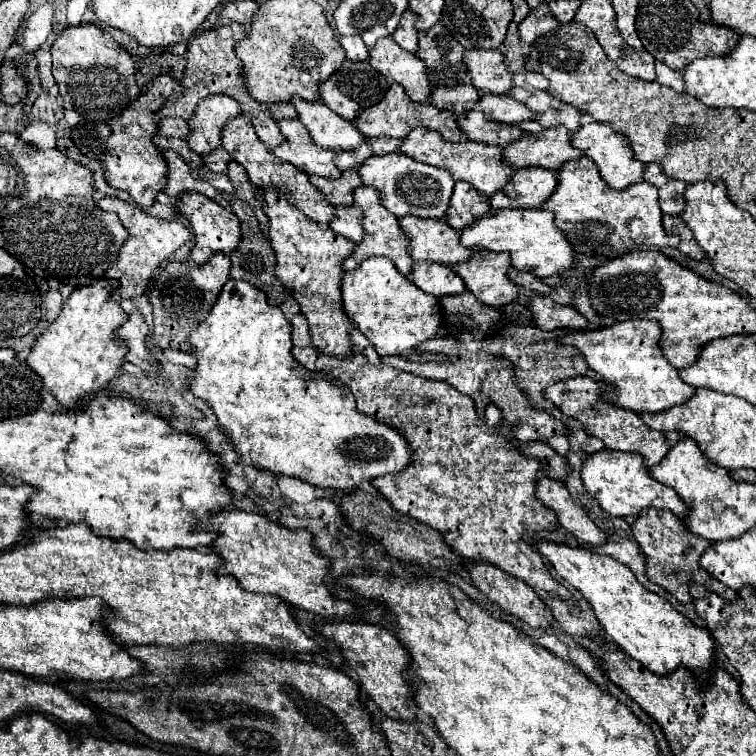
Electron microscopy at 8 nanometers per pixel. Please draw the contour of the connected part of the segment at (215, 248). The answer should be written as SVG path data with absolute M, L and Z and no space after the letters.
M182 194L180 202L176 202L176 206L178 206L178 212L182 212L192 224L196 244L194 244L190 256L196 264L206 264L212 258L212 254L216 254L216 252L230 254L232 250L236 250L236 244L240 244L242 230L240 230L240 222L238 222L236 214L232 210L220 206L218 202L202 196L202 194Z

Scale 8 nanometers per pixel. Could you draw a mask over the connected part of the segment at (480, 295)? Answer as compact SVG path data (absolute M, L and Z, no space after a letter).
M480 250L470 262L452 266L464 278L468 290L484 304L502 308L520 296L520 286L508 276L512 260L508 254Z

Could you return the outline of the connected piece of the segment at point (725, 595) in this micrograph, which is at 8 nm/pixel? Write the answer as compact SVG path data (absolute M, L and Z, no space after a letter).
M648 508L632 524L632 534L634 534L636 542L640 544L640 548L644 550L644 554L648 556L648 578L652 582L660 584L662 588L670 590L680 604L692 602L692 596L690 596L692 582L700 582L710 592L716 592L722 600L740 598L736 590L724 586L720 580L712 578L712 574L706 574L706 570L698 566L700 556L712 542L708 542L704 538L696 538L696 534L688 534L688 530L684 530L684 522L680 522L680 518L676 514L672 514L668 510Z

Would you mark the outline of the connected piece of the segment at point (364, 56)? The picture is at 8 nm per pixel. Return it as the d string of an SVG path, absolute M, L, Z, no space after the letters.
M340 36L340 44L346 50L346 58L350 60L368 60L370 58L368 48L356 36Z

